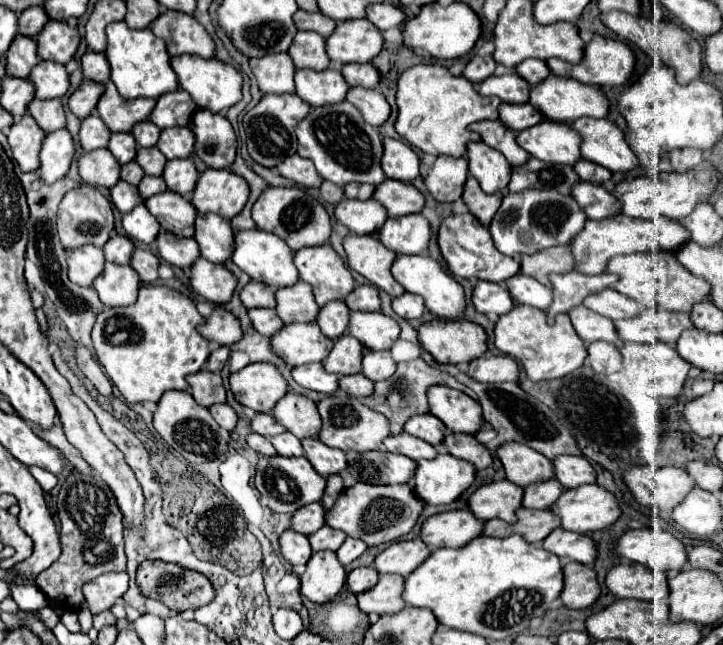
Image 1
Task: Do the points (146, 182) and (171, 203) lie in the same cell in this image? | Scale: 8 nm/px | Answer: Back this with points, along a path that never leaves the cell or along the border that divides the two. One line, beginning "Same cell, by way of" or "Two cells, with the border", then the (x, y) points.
Two cells, with the border (144, 200), (149, 199), (149, 197), (152, 197), (157, 193), (162, 193), (163, 191), (167, 190)

